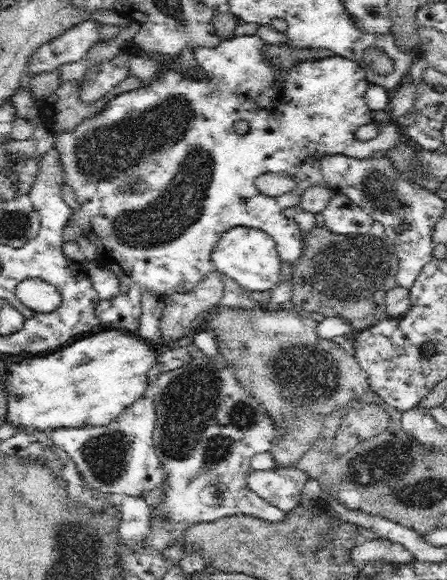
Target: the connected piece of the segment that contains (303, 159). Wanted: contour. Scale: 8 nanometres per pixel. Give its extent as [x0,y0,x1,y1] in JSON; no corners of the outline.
[54,34,401,335]

